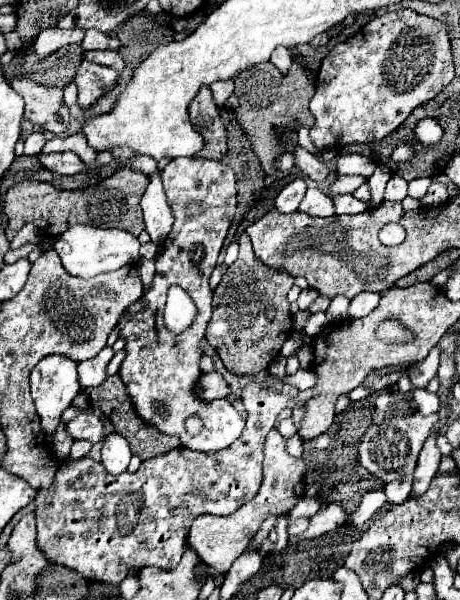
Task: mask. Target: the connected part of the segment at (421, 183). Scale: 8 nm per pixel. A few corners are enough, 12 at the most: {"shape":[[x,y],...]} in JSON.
{"shape":[[432,178],[408,182],[408,194],[422,198]]}

